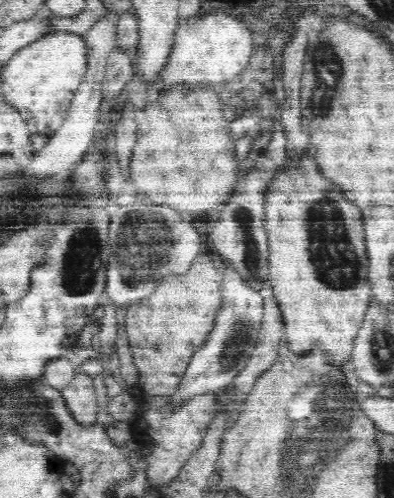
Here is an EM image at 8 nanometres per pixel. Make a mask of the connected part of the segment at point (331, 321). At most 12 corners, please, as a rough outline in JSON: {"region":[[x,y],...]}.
{"region":[[311,158],[269,188],[287,348],[351,360],[361,216]]}

